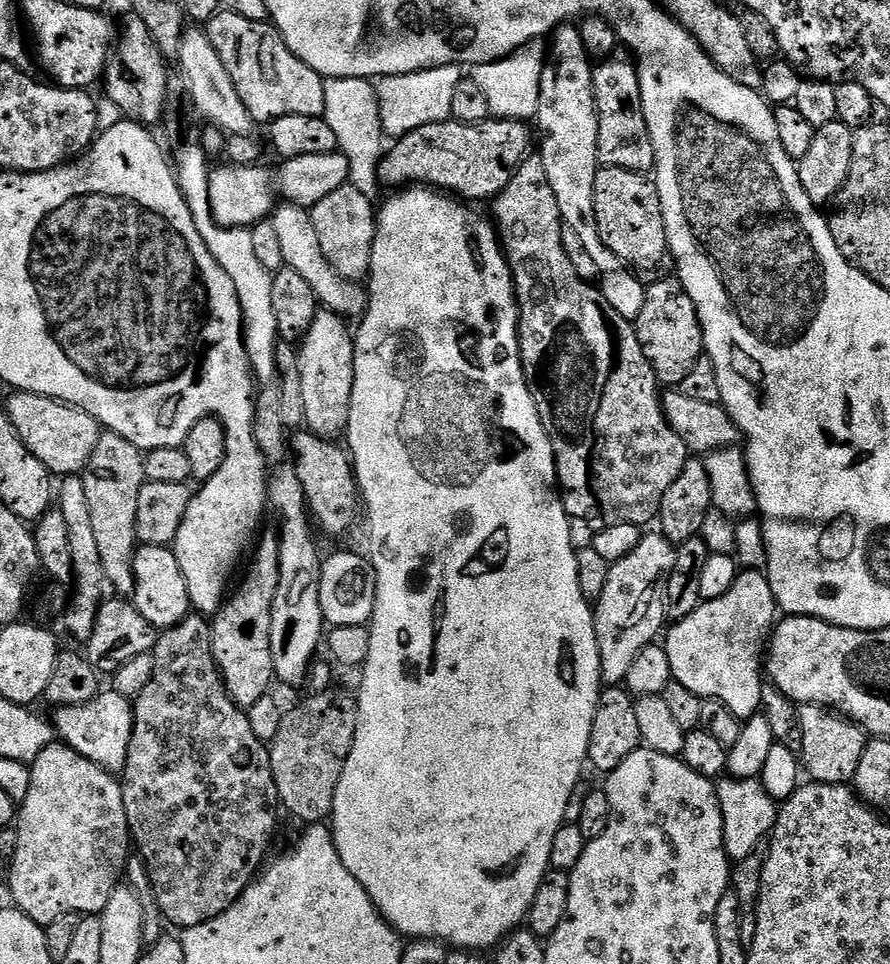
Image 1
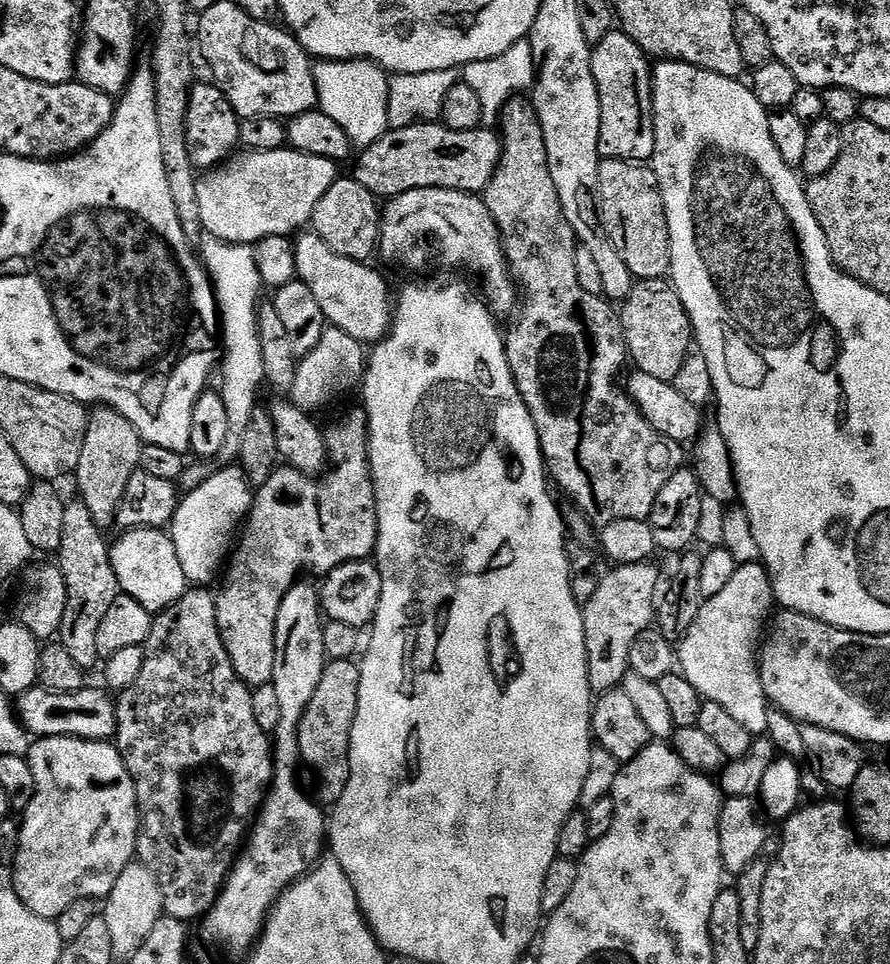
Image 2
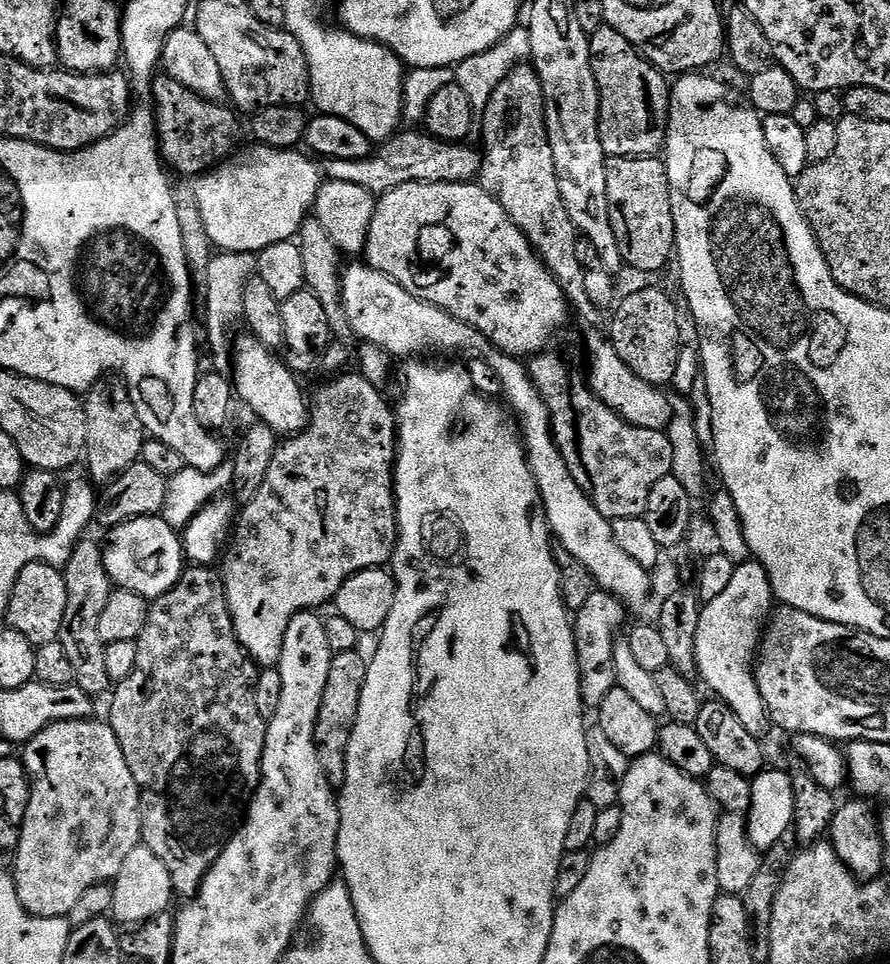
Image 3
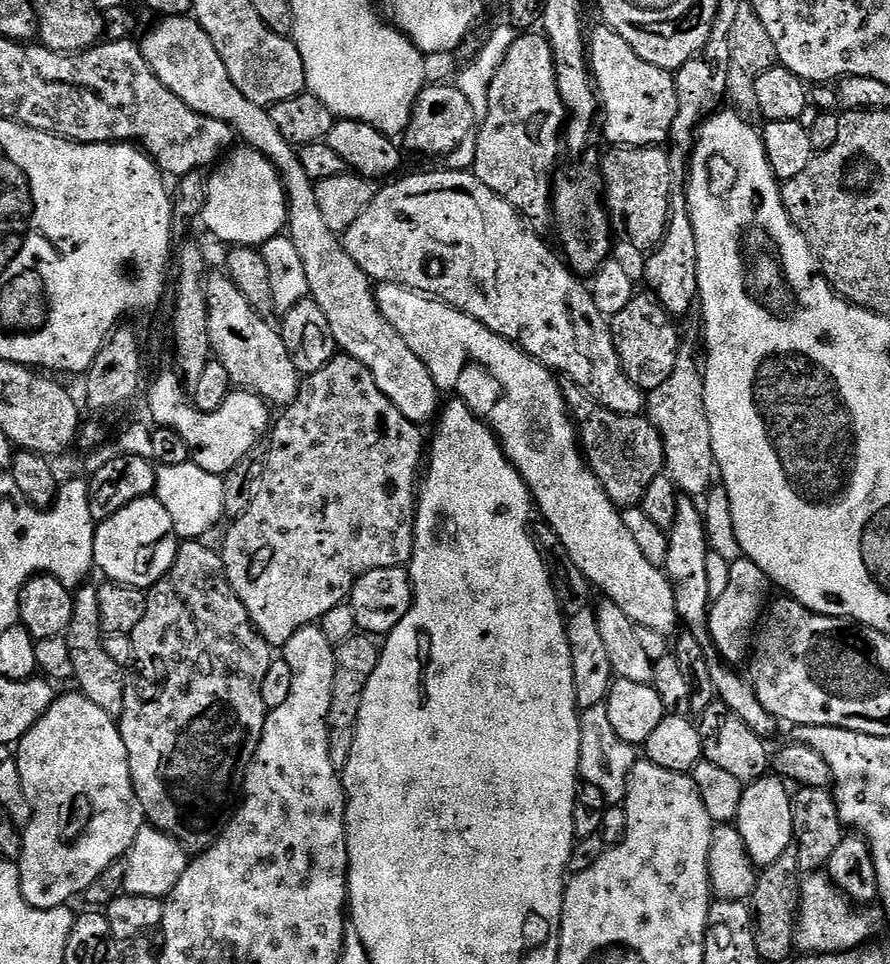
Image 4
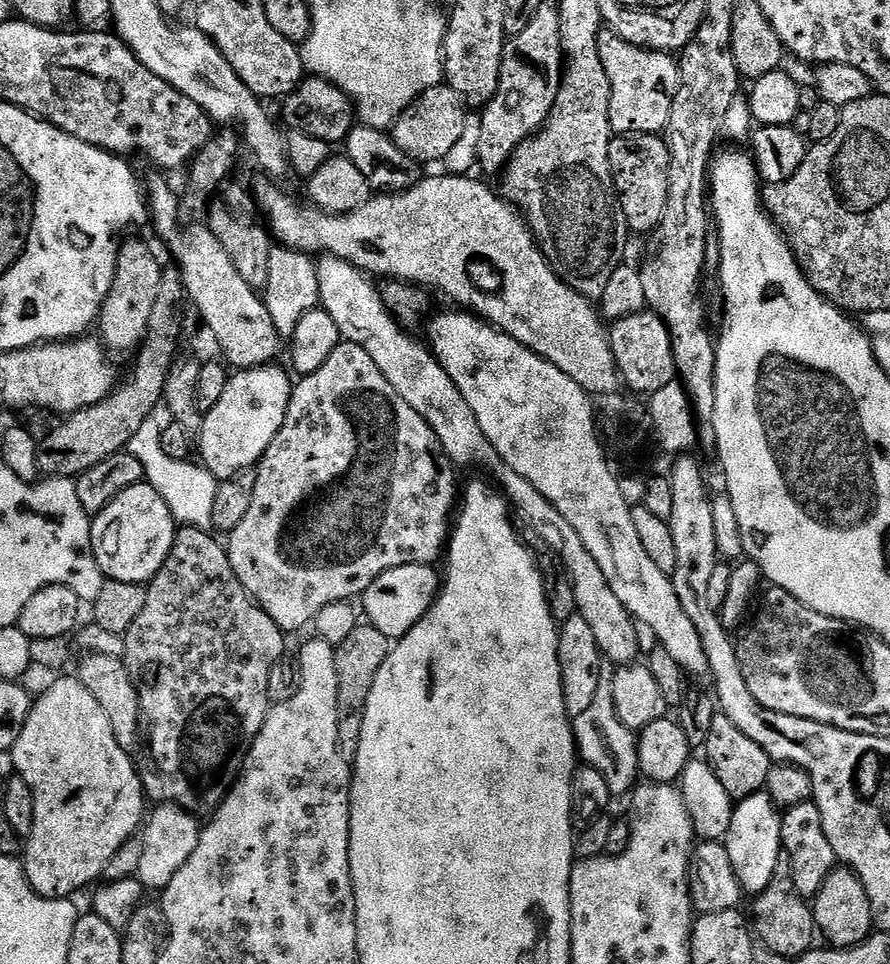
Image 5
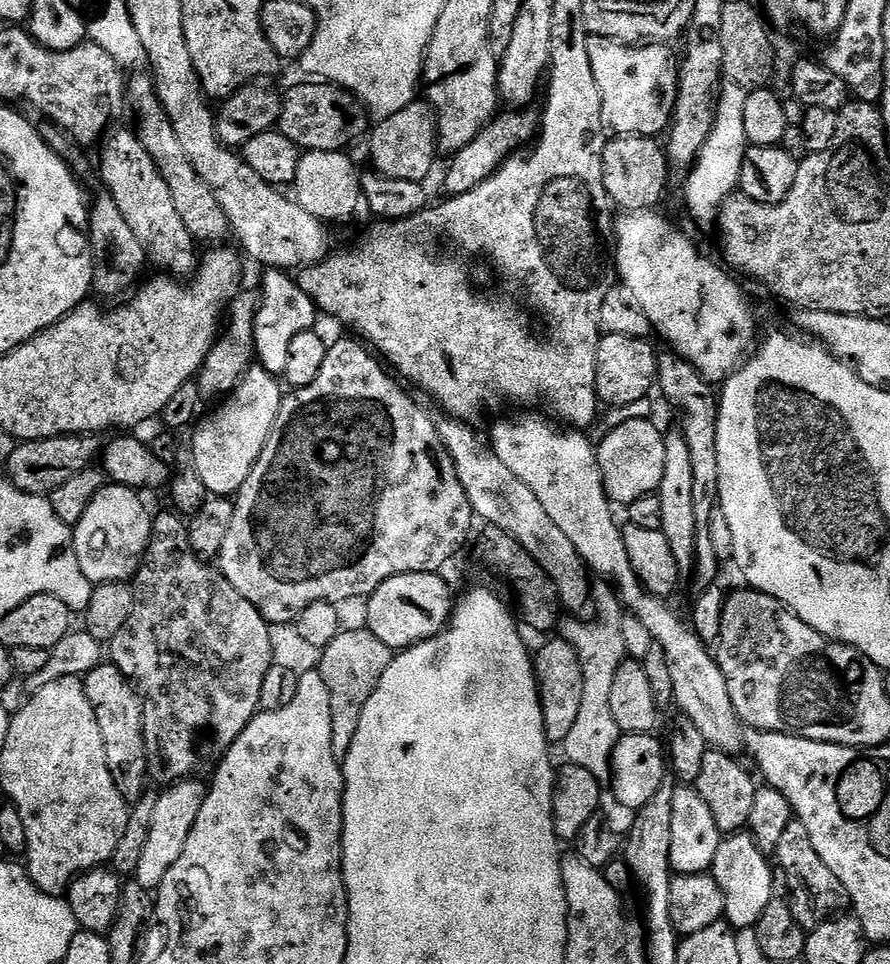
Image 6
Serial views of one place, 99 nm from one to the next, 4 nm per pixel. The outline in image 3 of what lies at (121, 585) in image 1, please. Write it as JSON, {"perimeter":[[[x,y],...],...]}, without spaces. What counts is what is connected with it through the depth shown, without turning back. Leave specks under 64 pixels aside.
{"perimeter":[[[105,375],[104,379],[88,389],[83,402],[88,435],[86,464],[88,460],[89,474],[87,475],[93,485],[106,486],[115,476],[122,474],[140,460],[146,433],[138,418],[138,410],[134,410],[134,398],[130,398],[130,390],[119,375]]]}

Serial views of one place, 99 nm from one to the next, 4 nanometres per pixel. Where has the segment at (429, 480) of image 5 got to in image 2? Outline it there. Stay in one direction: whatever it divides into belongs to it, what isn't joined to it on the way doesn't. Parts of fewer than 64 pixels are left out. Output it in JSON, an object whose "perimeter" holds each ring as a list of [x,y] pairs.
{"perimeter":[[[356,406],[356,408],[350,409],[332,429],[327,429],[324,441],[328,447],[330,467],[319,478],[307,476],[306,473],[300,472],[299,469],[291,466],[283,466],[284,468],[280,466],[273,471],[269,480],[258,488],[252,501],[252,508],[248,512],[247,521],[239,533],[238,543],[227,561],[226,571],[223,573],[223,576],[225,575],[224,589],[218,592],[216,596],[218,630],[222,634],[222,642],[226,646],[226,650],[230,654],[230,662],[236,671],[236,678],[253,690],[260,688],[263,684],[271,684],[272,682],[274,662],[276,661],[276,619],[278,618],[278,610],[282,606],[282,600],[286,598],[288,591],[303,577],[300,575],[303,572],[309,572],[312,576],[323,578],[329,576],[338,566],[349,564],[350,562],[358,562],[359,560],[368,560],[376,551],[376,543],[379,540],[380,519],[376,509],[376,491],[374,490],[372,466],[369,460],[368,416],[364,413],[363,407]]]}

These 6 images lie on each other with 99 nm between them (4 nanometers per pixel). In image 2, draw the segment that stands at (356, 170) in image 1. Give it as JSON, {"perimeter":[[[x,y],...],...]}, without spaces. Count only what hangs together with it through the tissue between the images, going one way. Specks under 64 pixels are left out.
{"perimeter":[[[326,60],[314,67],[319,111],[325,112],[345,130],[357,149],[369,148],[388,135],[389,73],[370,60]]]}

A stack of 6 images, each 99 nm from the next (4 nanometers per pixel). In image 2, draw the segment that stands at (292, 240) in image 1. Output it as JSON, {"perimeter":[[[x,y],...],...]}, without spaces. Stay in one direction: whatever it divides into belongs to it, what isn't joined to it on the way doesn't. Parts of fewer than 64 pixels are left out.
{"perimeter":[[[304,230],[295,237],[296,245],[296,275],[303,284],[310,286],[314,298],[318,298],[318,306],[322,306],[325,321],[338,330],[346,330],[350,338],[359,344],[375,346],[388,335],[394,315],[394,296],[388,293],[388,284],[375,272],[371,263],[362,260],[351,260],[338,254],[314,230]]]}

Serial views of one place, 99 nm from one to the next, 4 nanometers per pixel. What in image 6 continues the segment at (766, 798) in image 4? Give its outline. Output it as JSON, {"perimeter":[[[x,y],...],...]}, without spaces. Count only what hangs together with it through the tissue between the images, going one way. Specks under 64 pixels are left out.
{"perimeter":[[[744,830],[725,835],[720,841],[711,871],[724,891],[724,916],[733,929],[755,929],[774,897],[774,874],[764,855],[765,849],[758,843],[757,837]]]}

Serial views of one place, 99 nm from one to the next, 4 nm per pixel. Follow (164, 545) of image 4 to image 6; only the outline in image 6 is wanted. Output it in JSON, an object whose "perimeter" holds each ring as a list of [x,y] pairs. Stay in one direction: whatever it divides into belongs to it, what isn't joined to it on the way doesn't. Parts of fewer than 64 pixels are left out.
{"perimeter":[[[109,483],[86,506],[82,518],[75,525],[74,536],[86,559],[85,572],[96,582],[128,582],[140,571],[148,544],[152,541],[154,512],[148,509],[137,489]]]}

